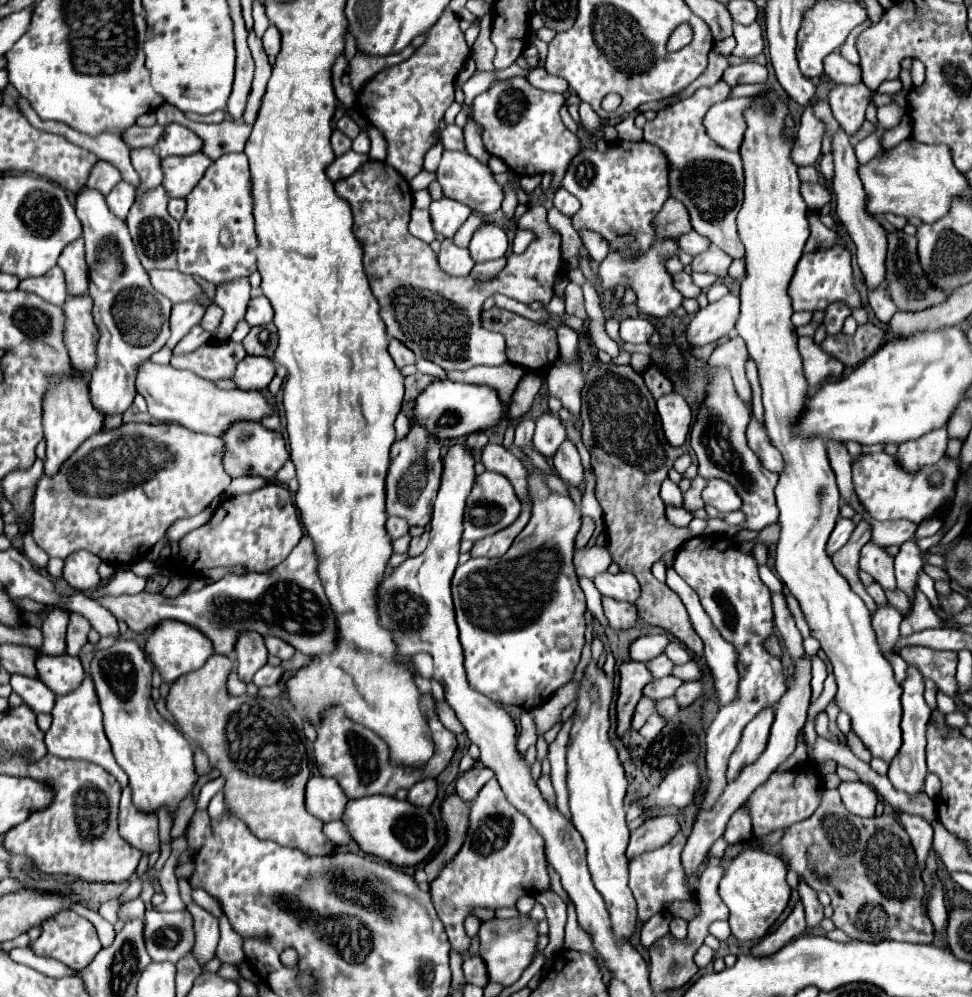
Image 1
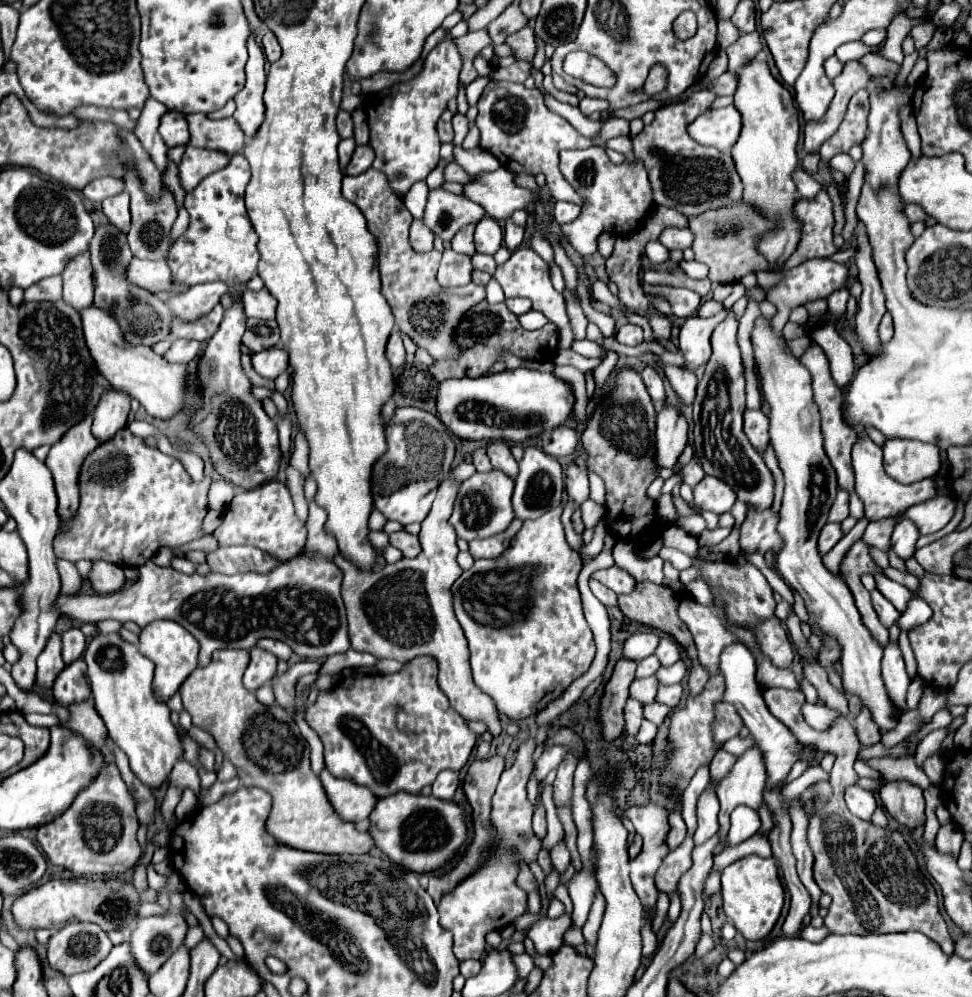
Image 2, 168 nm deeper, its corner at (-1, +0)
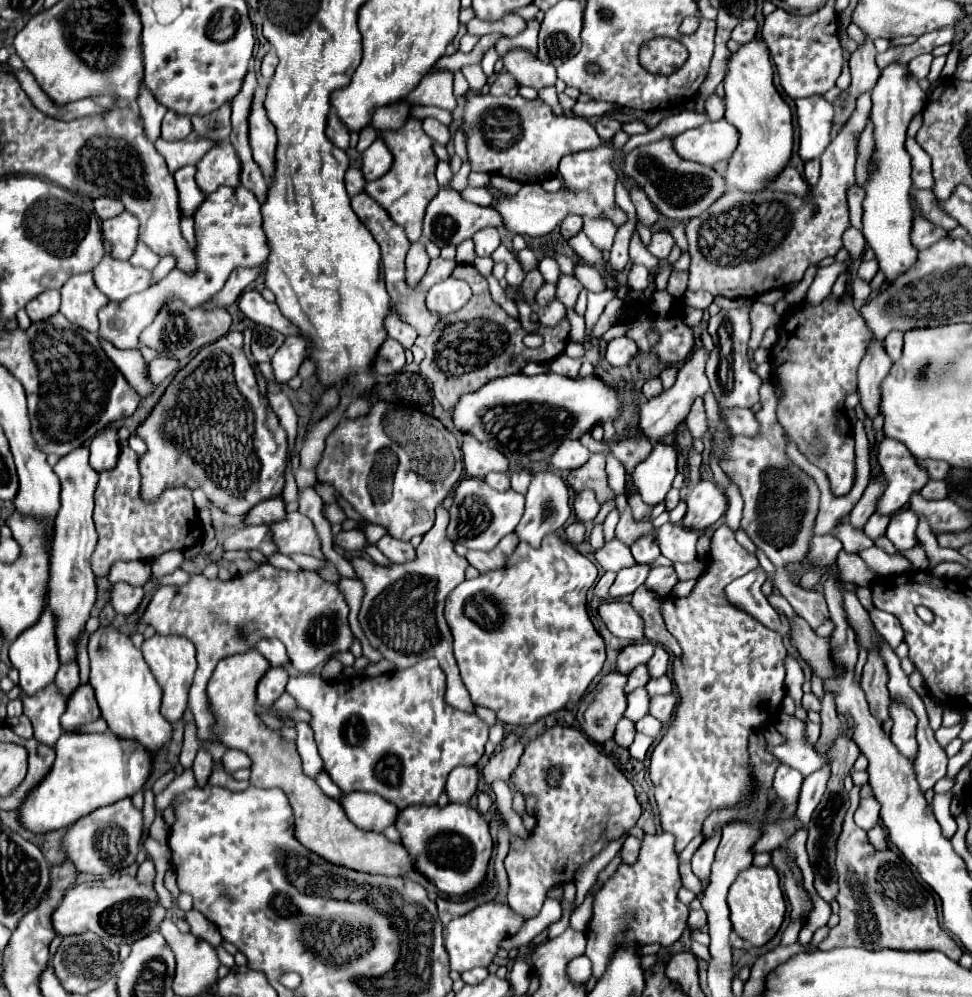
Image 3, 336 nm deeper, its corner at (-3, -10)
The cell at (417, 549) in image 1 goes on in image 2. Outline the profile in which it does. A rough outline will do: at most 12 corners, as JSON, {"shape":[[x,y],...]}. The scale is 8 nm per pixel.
{"shape":[[400,530],[390,534],[390,546],[406,558],[418,556],[418,538]]}

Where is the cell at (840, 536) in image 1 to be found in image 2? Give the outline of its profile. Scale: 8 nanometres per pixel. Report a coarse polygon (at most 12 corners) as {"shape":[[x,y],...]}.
{"shape":[[826,524],[818,536],[818,552],[832,550],[844,534],[840,524]]}

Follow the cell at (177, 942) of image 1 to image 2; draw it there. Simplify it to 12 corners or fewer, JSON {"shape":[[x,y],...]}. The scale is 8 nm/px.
{"shape":[[176,910],[140,918],[128,940],[136,966],[154,974],[184,942]]}

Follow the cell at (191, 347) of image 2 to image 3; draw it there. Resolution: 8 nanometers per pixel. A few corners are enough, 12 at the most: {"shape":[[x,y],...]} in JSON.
{"shape":[[160,356],[150,362],[150,378],[162,382],[178,370],[178,360]]}

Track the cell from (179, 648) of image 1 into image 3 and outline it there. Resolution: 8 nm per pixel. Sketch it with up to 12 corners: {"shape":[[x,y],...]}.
{"shape":[[154,634],[142,654],[164,692],[160,714],[180,720],[196,672],[188,638]]}

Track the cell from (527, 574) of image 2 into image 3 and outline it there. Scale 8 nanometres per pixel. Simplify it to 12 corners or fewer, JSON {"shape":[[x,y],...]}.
{"shape":[[548,534],[450,592],[476,706],[530,726],[606,660],[598,568]]}

